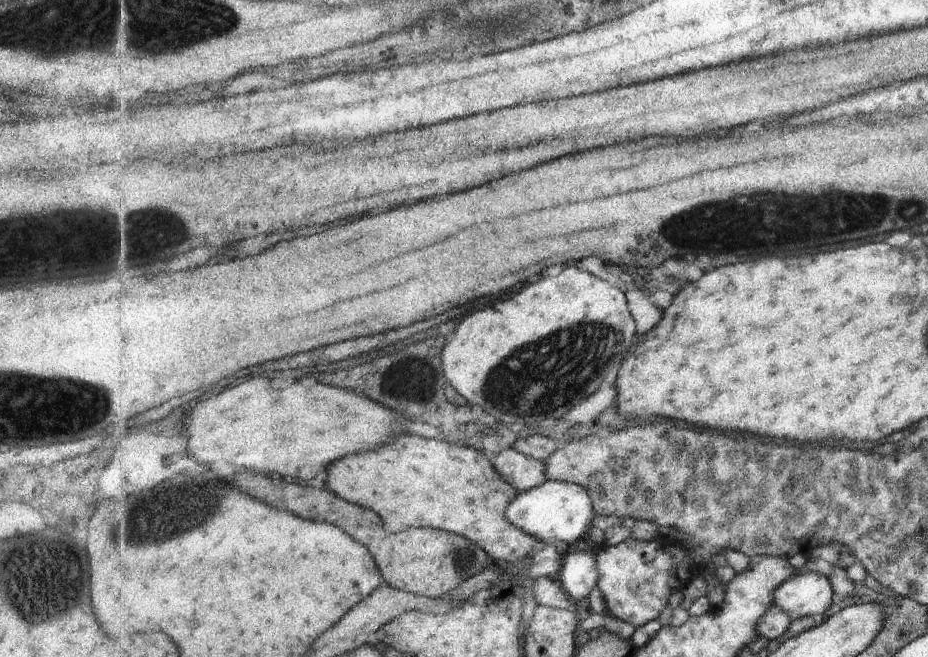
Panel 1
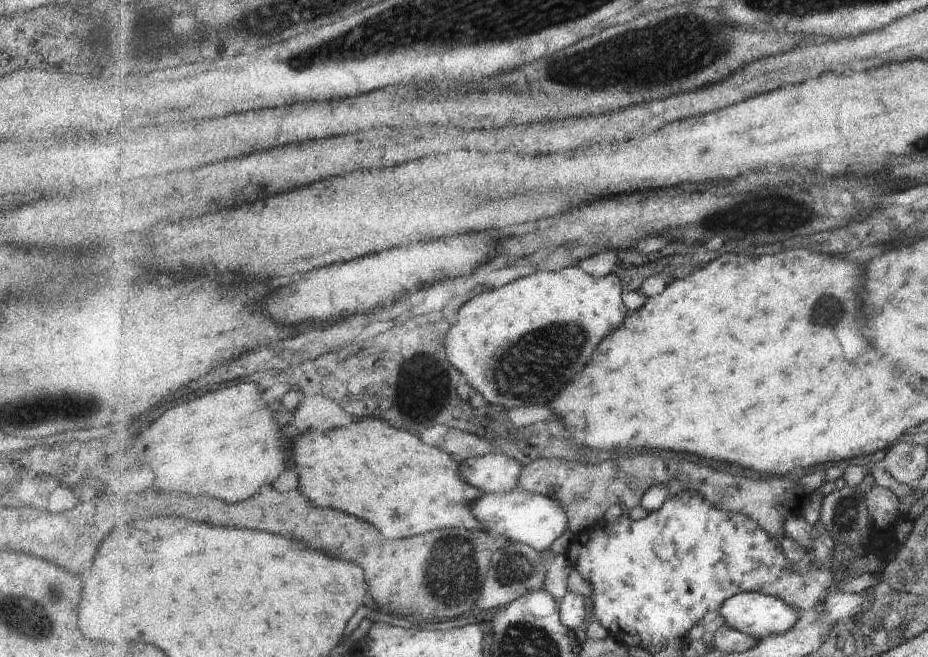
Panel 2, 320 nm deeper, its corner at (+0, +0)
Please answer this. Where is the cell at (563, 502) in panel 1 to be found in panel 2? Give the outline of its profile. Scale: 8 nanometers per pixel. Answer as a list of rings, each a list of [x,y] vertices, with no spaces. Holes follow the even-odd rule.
[[[520,488],[506,493],[483,493],[472,502],[472,513],[489,534],[500,540],[529,544],[539,552],[551,548],[551,544],[570,528],[568,514],[558,500]]]

